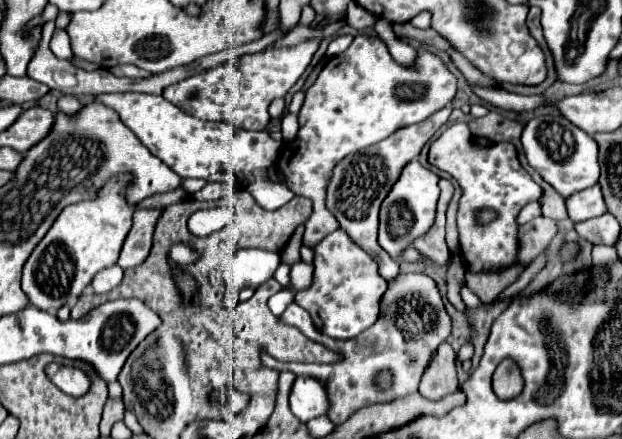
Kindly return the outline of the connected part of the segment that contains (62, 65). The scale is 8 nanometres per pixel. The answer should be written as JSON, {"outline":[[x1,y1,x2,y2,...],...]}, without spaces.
{"outline":[[51,20,46,24,46,28,42,30,40,46,36,48,36,54,34,54,32,60,30,60,26,74,28,74,28,78,46,84,46,86,52,88,52,90,58,90,58,92,62,92,62,94,72,94,72,96,98,96,98,94,108,94,108,92,146,92,146,94,162,94,162,90,164,90,166,86,170,86,170,84,176,84,176,82,184,80,184,78,188,78,188,76,194,76,194,74,204,72,204,70,208,70,208,68,212,68,212,66,218,66,218,64,222,64,222,62,226,62,226,60,230,60,230,58,236,58,234,48,228,48,228,50,224,50,224,52,218,52,218,54,200,58,200,60,196,60,196,62,192,62,192,64,188,64,188,66,168,70,168,72,158,74,158,76,154,76,154,78,148,78,148,80,140,80,140,78,138,78,138,80,132,80,132,78,118,78,118,76,114,76,114,74,108,72,108,70,86,72,86,70,74,66,70,60,60,60,60,58,56,58,56,56,50,52,50,48,48,48,48,42,50,42,50,38,52,38,55,29,55,20]]}

